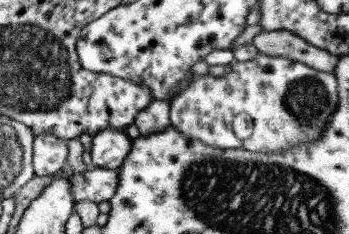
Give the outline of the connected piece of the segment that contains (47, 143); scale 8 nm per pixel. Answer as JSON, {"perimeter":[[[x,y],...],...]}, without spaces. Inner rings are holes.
{"perimeter":[[[39,134],[34,136],[32,166],[35,175],[46,179],[58,173],[66,165],[68,140]]]}

